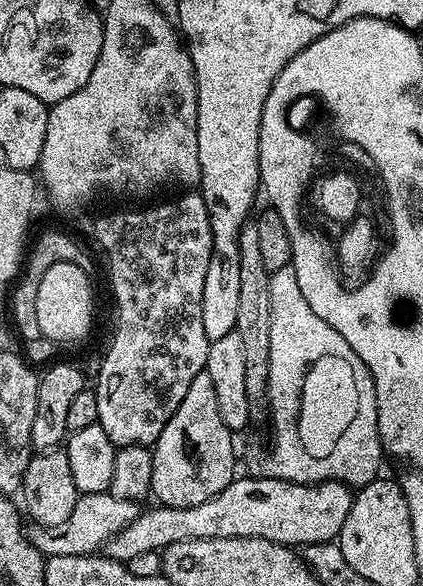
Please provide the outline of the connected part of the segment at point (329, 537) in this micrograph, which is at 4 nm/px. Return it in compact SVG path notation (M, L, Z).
M237 476L229 485L222 487L214 499L206 499L206 503L197 503L195 507L179 509L157 504L156 509L137 512L136 518L108 541L106 556L126 563L138 555L146 555L146 551L160 553L174 543L190 539L266 539L270 543L289 547L336 541L342 531L342 523L346 523L346 515L350 515L353 496L353 490L343 481L318 481L315 485L299 485L277 477Z

